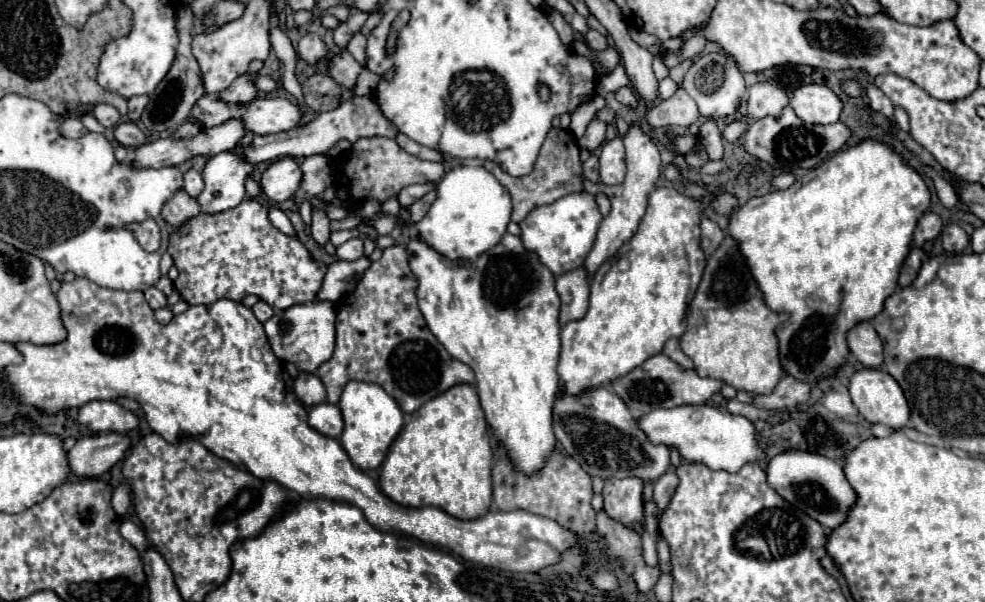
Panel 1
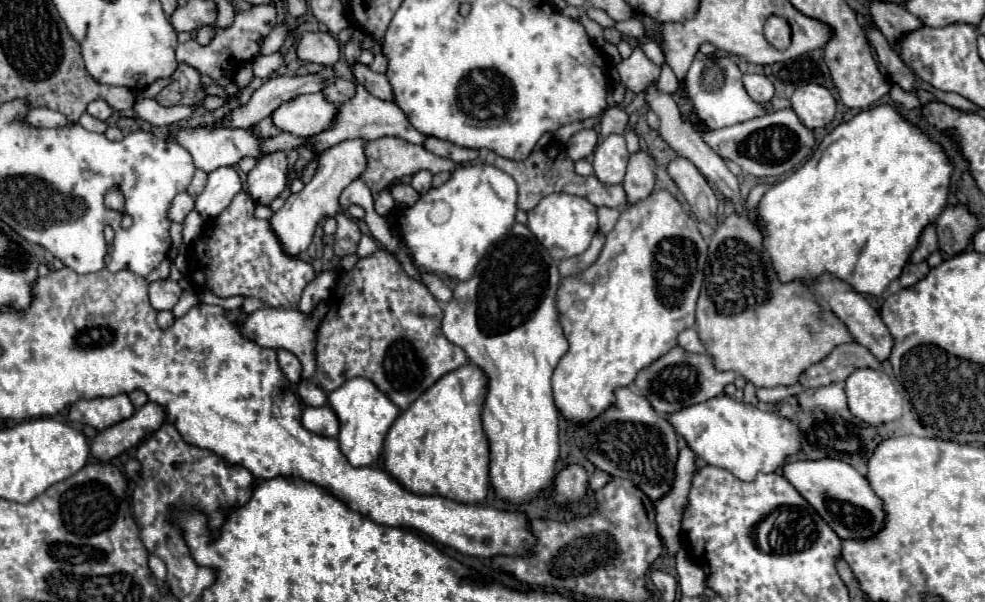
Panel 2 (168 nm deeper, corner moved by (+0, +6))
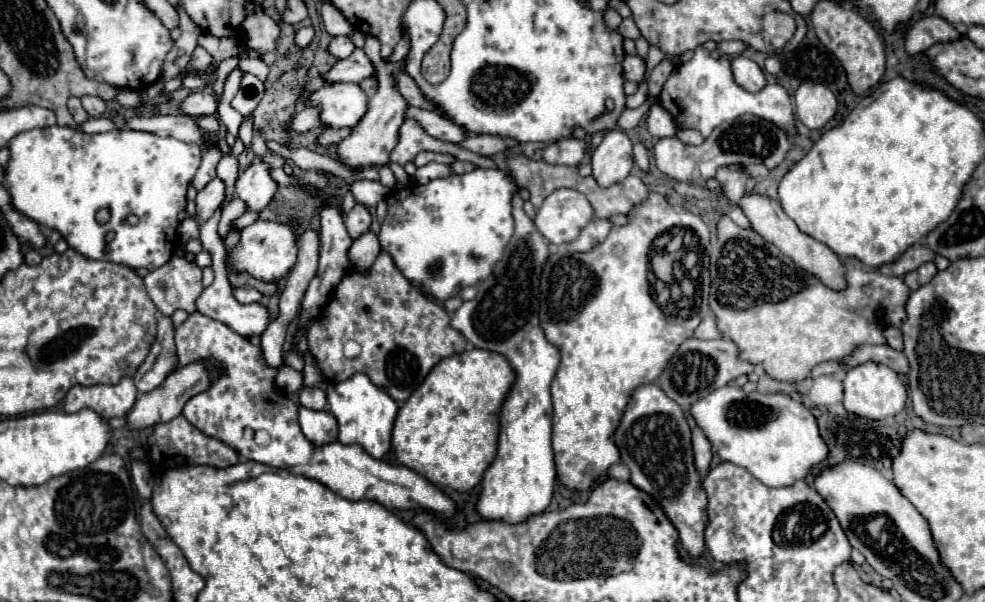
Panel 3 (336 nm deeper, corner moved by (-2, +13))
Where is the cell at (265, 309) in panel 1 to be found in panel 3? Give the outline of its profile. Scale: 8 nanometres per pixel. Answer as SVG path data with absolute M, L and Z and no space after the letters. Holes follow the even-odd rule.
M239 286L239 288L233 288L233 296L237 302L241 304L251 304L251 302L259 302L261 300L261 292L251 288L251 286Z

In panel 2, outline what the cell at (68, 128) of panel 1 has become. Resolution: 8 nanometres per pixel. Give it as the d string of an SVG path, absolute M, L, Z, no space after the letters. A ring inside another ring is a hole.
M31 109L27 115L27 123L35 127L53 127L53 129L73 125L63 113L57 113L51 109Z

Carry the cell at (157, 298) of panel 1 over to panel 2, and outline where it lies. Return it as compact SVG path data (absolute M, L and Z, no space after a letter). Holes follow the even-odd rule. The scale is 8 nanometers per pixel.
M165 279L165 281L155 281L149 285L149 301L153 305L153 309L161 311L161 309L173 309L173 305L177 303L179 295L183 289L187 289L187 281L181 279L179 283Z

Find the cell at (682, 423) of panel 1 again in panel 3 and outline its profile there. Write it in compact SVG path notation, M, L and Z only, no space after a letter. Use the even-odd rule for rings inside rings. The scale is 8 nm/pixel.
M727 384L721 386L719 390L713 390L707 398L697 400L691 406L691 414L705 432L705 436L711 440L713 450L725 462L747 468L755 478L759 478L763 484L771 488L793 486L797 480L805 480L813 472L813 468L817 468L819 464L823 464L823 460L829 458L829 450L819 434L815 416L809 412L809 408L803 406L803 402L793 400L787 394L759 394L759 392L745 394L739 386Z

